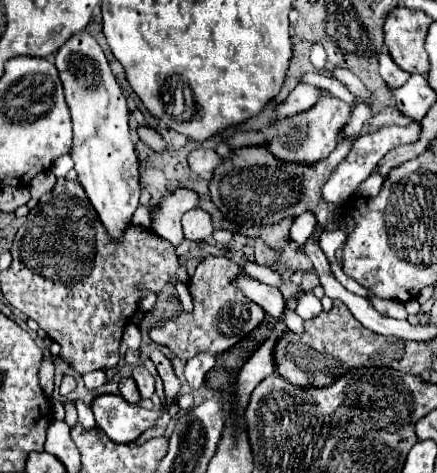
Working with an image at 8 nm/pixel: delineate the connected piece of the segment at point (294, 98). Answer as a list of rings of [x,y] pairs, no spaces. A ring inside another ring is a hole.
[[[297,84],[287,100],[283,104],[277,104],[275,106],[275,112],[279,116],[293,116],[297,112],[303,112],[307,108],[311,108],[311,104],[315,104],[315,100],[319,98],[319,90],[313,88],[313,86],[305,86],[305,84]]]

